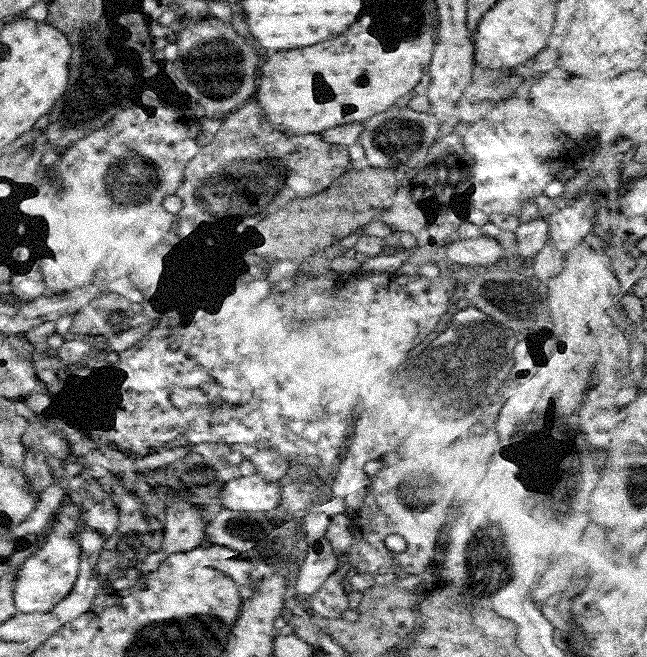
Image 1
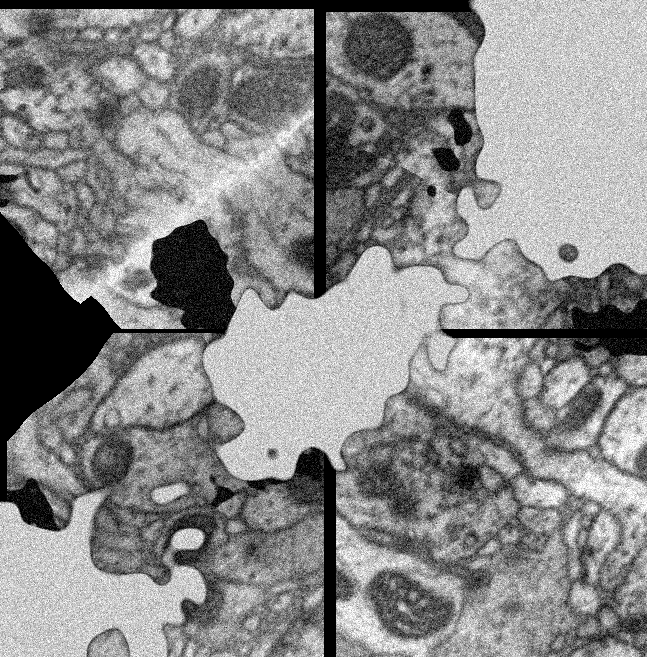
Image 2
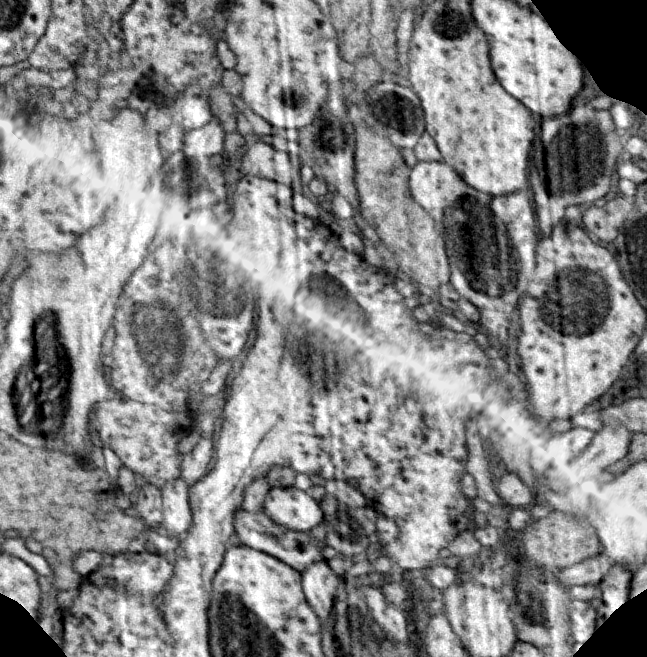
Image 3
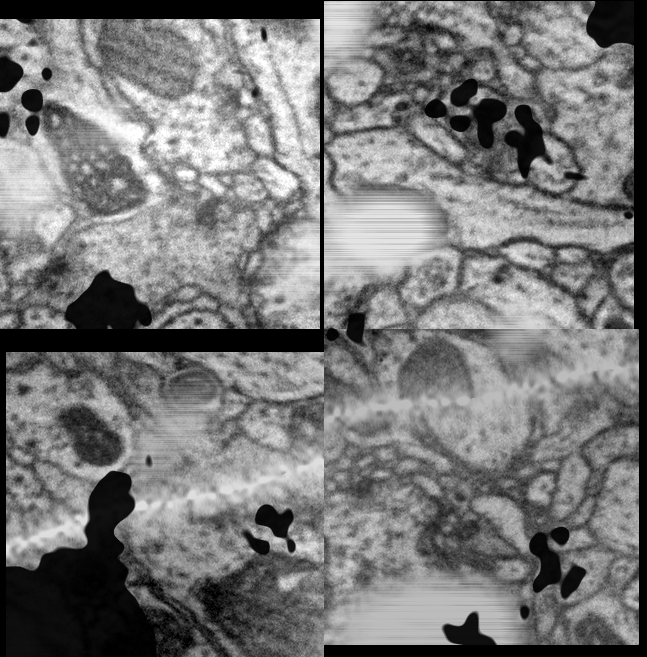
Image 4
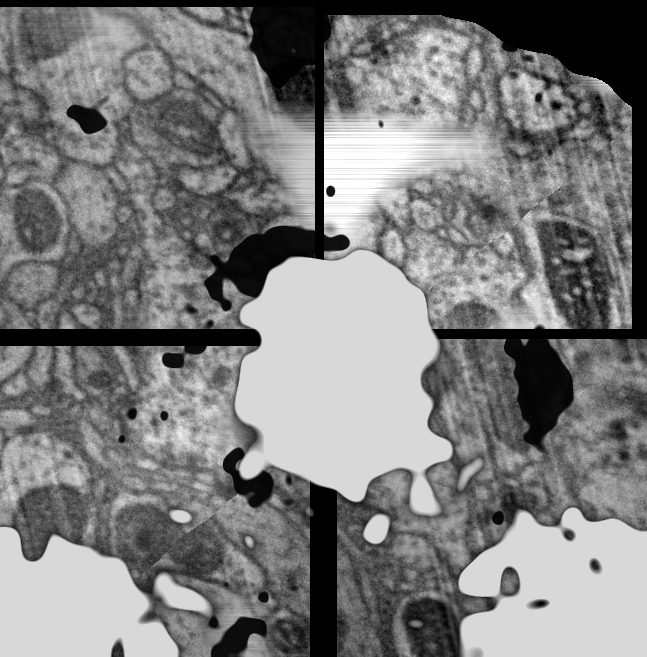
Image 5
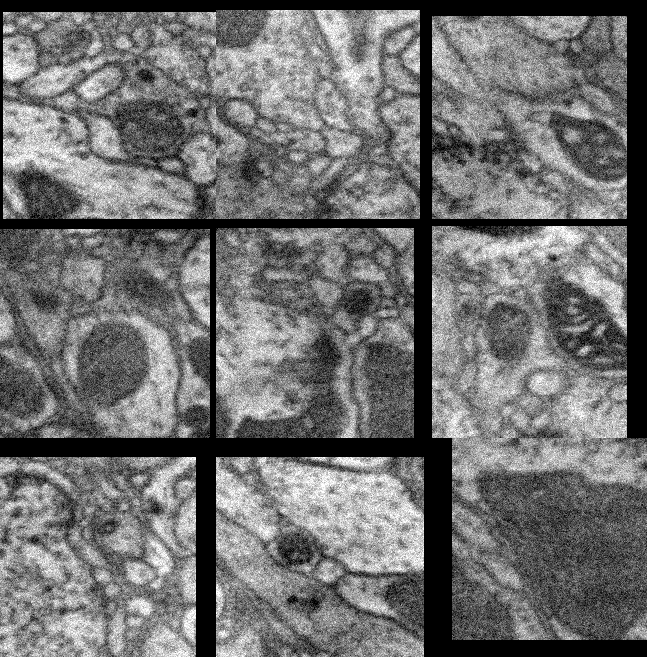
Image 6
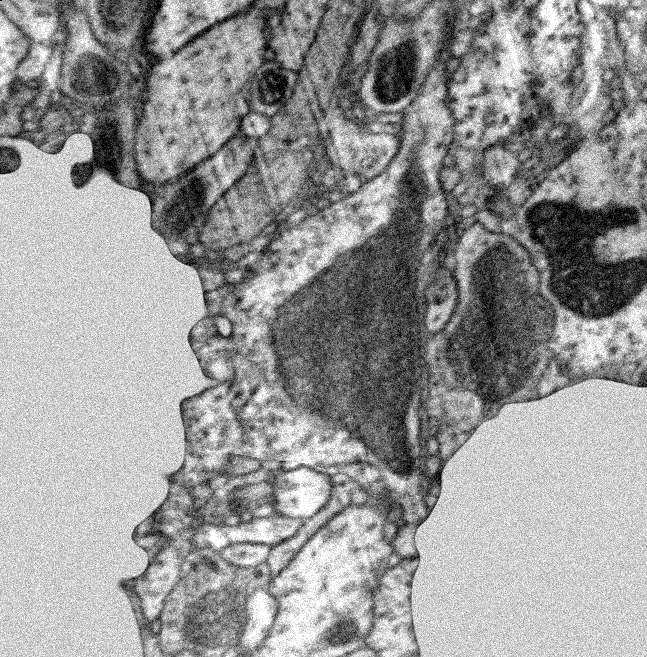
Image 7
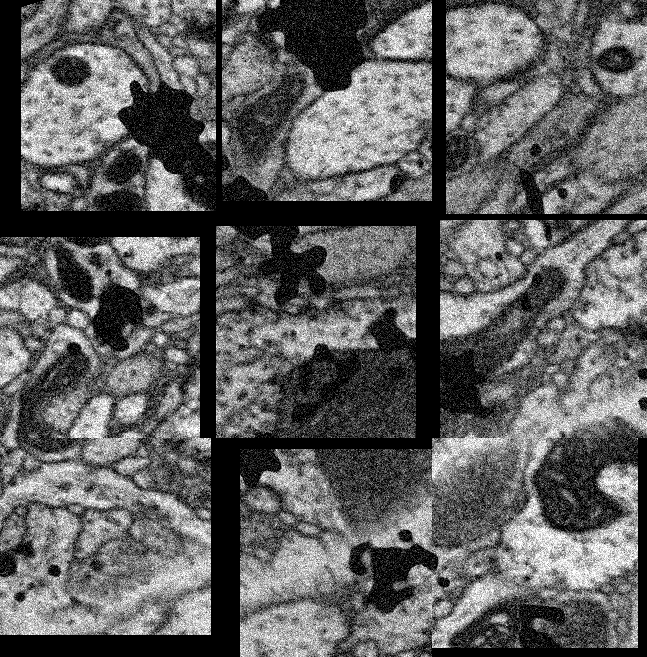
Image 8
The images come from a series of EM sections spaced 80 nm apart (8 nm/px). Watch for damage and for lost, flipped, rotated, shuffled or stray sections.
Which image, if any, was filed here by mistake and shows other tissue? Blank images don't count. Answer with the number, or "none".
none

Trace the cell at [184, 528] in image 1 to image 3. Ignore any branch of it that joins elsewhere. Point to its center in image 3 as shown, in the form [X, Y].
[321, 584]

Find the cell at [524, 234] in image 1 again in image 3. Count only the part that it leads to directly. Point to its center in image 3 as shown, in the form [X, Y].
[202, 144]

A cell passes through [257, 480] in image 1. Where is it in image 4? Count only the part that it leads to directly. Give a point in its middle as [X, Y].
[355, 81]

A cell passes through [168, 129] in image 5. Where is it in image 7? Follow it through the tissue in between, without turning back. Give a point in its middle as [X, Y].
[204, 613]

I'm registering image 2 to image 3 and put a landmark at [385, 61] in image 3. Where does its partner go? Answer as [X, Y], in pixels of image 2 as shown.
[139, 531]

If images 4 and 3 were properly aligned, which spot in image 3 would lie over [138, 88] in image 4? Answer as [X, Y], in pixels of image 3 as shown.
[132, 359]

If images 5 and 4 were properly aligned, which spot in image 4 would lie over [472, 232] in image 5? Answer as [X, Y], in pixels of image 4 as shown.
[201, 194]

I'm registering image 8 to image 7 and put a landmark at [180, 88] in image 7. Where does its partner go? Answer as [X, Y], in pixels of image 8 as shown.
[371, 95]

